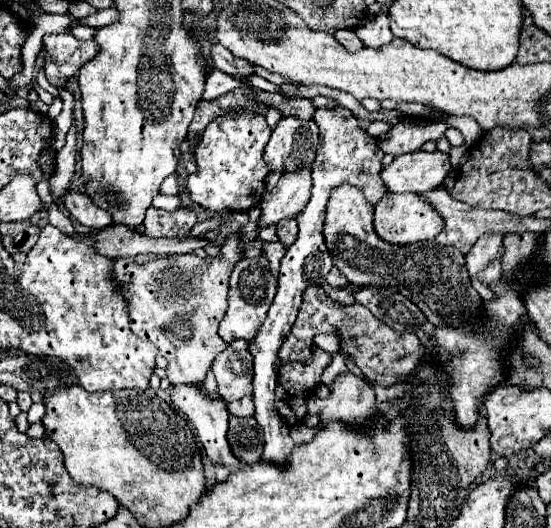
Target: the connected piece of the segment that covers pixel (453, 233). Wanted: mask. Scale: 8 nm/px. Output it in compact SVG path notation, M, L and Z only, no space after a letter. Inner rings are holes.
M438 187L426 195L422 193L422 197L440 211L440 215L444 217L444 223L446 223L442 233L436 237L436 243L452 245L452 247L460 249L462 255L466 255L472 249L472 245L478 241L478 237L482 237L482 233L516 233L516 215L512 215L512 213L486 211L486 209L478 209L478 207L470 207L466 203L454 201L444 187Z

